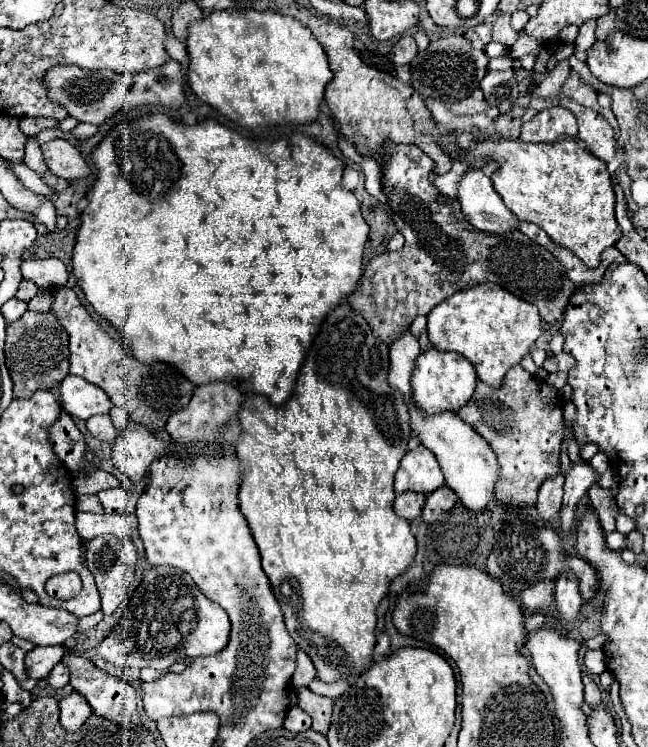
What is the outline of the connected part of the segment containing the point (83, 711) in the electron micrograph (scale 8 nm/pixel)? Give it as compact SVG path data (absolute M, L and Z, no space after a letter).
M77 691L67 693L59 701L59 721L67 731L77 731L91 715L91 707Z

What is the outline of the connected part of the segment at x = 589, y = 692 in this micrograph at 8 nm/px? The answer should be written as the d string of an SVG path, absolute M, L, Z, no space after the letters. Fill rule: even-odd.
M585 673L585 675L583 675L583 685L585 685L585 701L587 701L591 707L599 705L599 703L603 701L603 695L601 695L601 689L599 689L599 685L595 683L595 679Z

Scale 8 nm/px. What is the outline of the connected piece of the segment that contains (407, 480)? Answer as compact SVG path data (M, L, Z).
M423 445L407 451L401 459L399 471L395 473L395 493L419 491L427 495L443 487L443 483L443 471L439 469L435 455Z

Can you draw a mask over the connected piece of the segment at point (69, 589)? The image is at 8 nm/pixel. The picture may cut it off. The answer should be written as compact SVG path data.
M73 571L55 575L45 583L45 591L47 591L49 597L67 601L67 599L77 597L81 593L81 577L77 573L73 573Z

